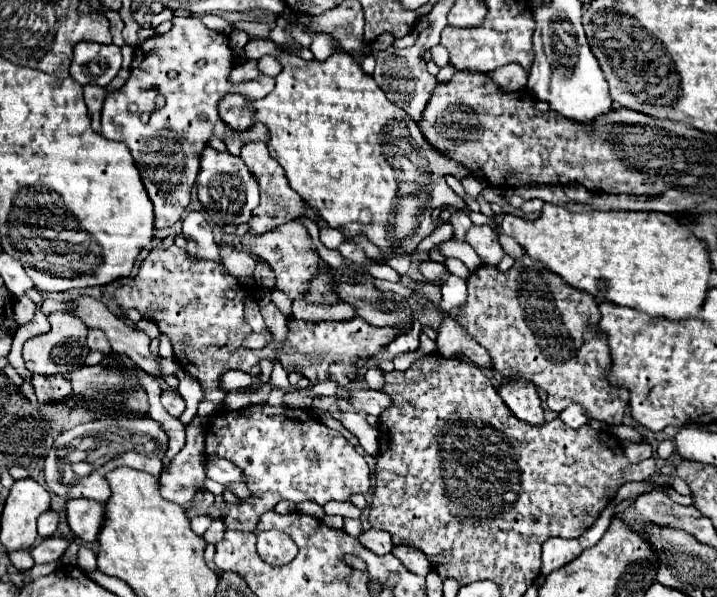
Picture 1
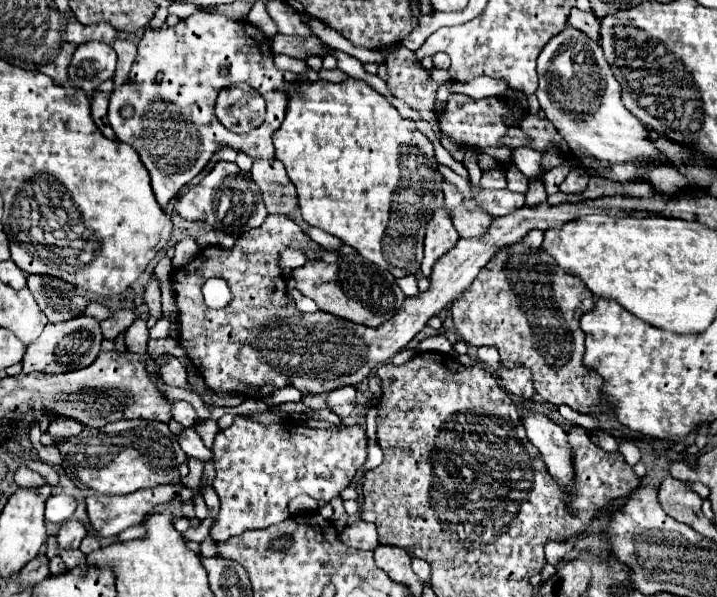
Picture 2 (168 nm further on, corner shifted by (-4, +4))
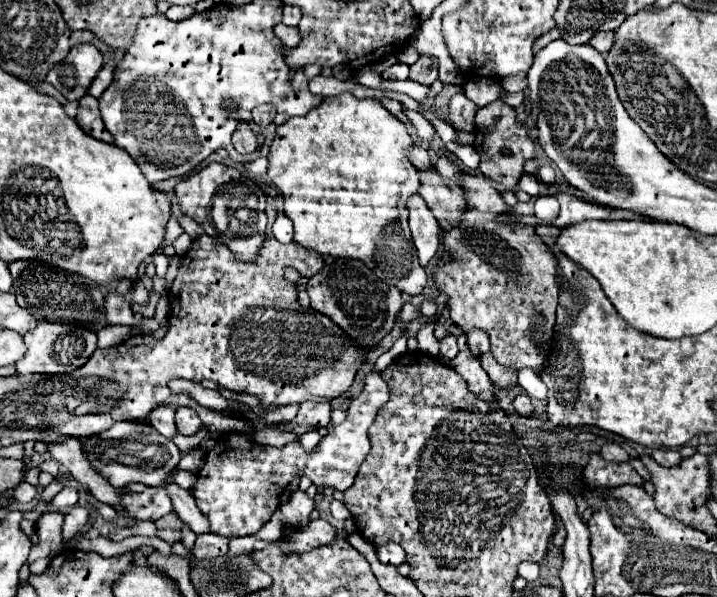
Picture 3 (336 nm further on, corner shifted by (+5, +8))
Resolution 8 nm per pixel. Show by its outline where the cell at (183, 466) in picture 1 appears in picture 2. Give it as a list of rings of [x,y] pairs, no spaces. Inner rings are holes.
[[[160,485],[154,489],[142,489],[122,497],[90,495],[86,499],[86,511],[92,527],[102,537],[114,537],[126,527],[138,525],[148,517],[154,507],[170,503],[174,499],[174,485]]]

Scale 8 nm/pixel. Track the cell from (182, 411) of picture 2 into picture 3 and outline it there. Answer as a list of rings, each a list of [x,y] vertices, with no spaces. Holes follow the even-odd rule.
[[[179,407],[177,409],[177,415],[175,415],[175,423],[177,423],[177,429],[183,433],[183,435],[193,435],[195,431],[201,429],[201,419],[197,417],[197,413],[189,407]]]

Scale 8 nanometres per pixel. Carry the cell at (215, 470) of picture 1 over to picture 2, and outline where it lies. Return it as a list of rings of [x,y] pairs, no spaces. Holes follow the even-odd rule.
[[[190,427],[190,429],[182,429],[182,433],[178,435],[178,441],[180,441],[180,447],[184,449],[184,453],[188,457],[196,457],[200,461],[212,461],[212,451],[202,443],[200,435]]]

